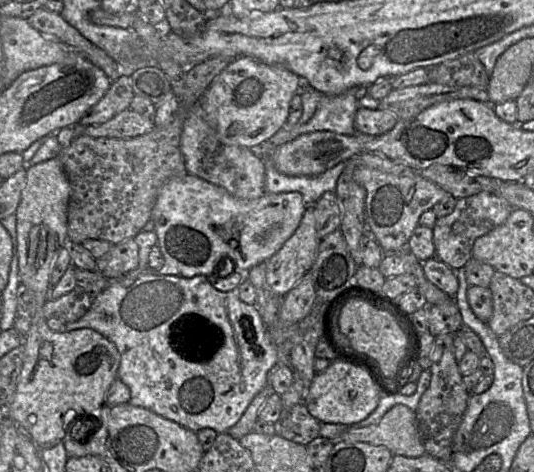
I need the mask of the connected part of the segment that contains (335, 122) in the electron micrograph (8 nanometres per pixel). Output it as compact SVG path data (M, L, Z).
M357 86L339 95L323 95L313 117L304 124L281 127L276 134L255 149L260 157L271 158L275 150L300 135L315 131L331 131L337 134L354 135L354 119L360 108L355 97Z

